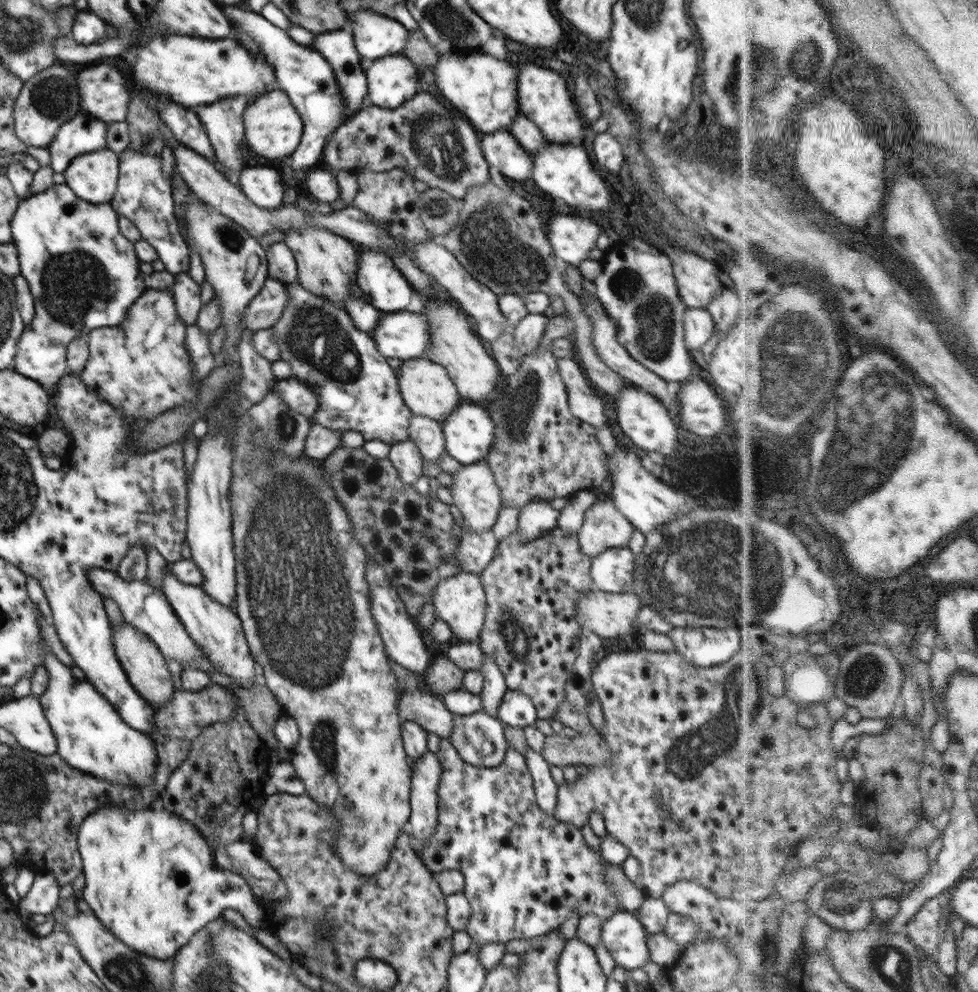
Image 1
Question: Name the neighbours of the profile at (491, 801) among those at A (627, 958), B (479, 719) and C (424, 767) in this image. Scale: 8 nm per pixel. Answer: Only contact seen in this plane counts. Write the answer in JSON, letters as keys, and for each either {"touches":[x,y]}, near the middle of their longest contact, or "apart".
{"A":{"touches":[612,915]},"B":{"touches":[469,763]},"C":{"touches":[437,807]}}

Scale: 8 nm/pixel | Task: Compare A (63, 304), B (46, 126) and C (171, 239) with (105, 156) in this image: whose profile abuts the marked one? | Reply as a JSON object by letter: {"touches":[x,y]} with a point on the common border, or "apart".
{"A":{"touches":[83,199]},"B":"apart","C":{"touches":[117,179]}}

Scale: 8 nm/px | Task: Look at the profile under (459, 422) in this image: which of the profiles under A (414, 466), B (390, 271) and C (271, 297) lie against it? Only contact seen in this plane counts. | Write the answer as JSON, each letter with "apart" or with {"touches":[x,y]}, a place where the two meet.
{"A":"apart","B":"apart","C":"apart"}

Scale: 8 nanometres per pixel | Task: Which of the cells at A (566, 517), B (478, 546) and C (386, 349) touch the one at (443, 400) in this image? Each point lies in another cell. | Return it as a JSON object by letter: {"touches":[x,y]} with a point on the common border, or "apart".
{"A":"apart","B":"apart","C":{"touches":[413,358]}}

